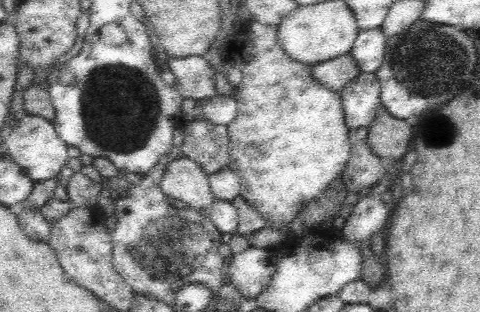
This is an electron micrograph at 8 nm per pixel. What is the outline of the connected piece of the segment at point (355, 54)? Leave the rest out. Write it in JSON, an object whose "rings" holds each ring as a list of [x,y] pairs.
{"rings":[[[380,27],[360,30],[350,54],[361,72],[374,74],[384,61],[388,36]]]}

